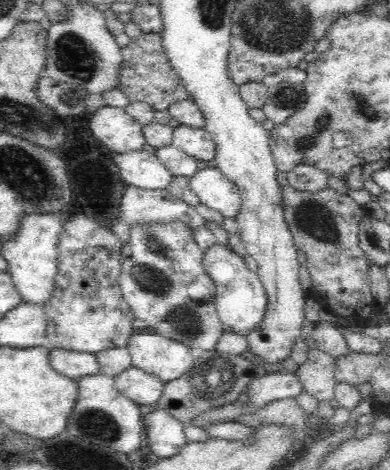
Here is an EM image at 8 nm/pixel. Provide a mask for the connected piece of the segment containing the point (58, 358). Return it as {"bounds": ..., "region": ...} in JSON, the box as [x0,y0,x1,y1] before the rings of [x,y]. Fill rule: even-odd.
{"bounds":[49,346,101,379],"region":[[[49,346],[49,365],[60,374],[77,379],[101,372],[96,355]]]}

